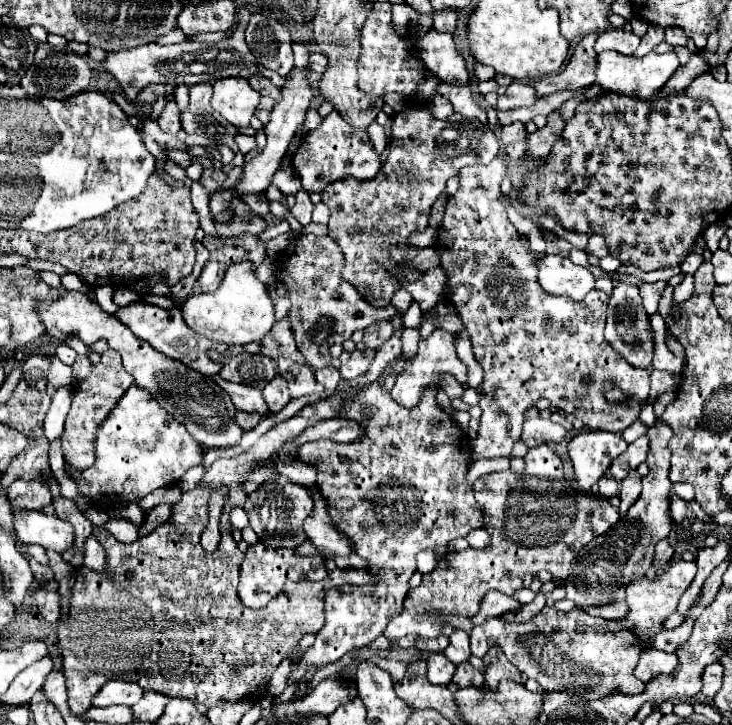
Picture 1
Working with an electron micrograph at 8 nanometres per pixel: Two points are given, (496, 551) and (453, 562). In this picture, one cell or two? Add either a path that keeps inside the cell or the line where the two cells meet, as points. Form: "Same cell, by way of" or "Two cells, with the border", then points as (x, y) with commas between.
Same cell, by way of (474, 563)

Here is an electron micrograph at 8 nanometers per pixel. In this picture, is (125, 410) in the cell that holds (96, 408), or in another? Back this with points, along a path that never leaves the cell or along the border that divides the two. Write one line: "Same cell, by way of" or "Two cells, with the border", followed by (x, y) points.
Two cells, with the border (95, 436), (97, 426), (100, 426), (100, 423), (108, 417), (112, 412), (113, 406), (116, 406), (116, 403), (120, 401), (124, 393), (134, 384)

